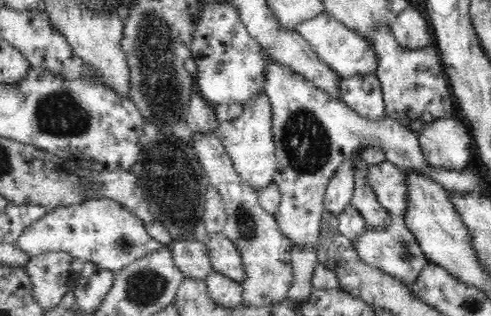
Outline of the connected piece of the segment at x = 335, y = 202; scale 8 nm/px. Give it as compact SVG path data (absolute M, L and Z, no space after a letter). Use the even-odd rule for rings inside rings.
M354 158L346 159L330 178L325 191L323 208L332 215L340 215L346 209L346 205L351 203L355 190L354 163Z

